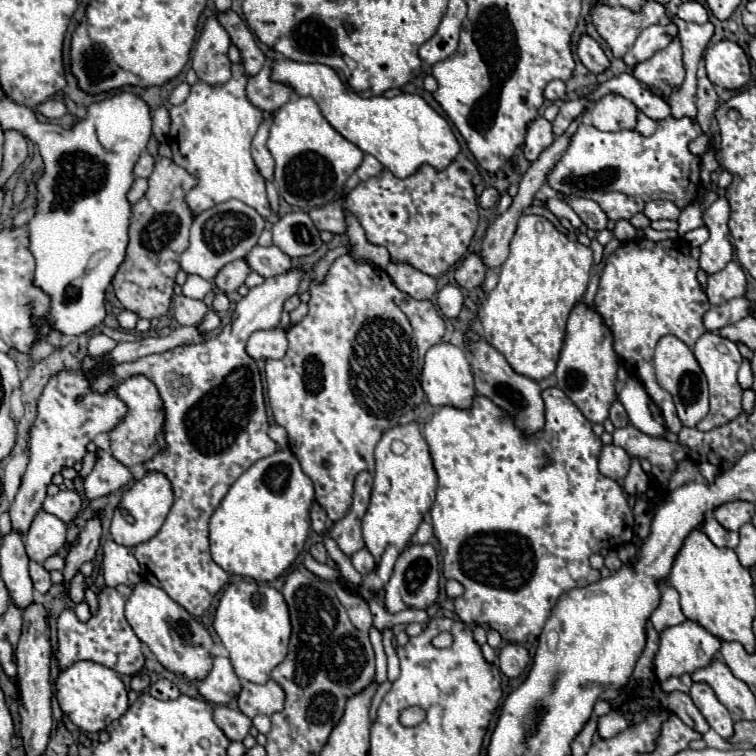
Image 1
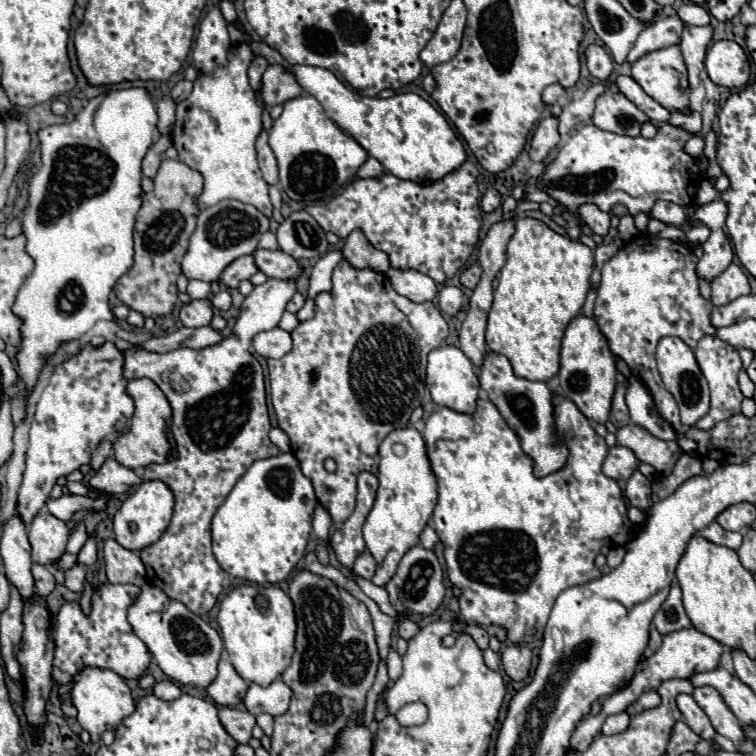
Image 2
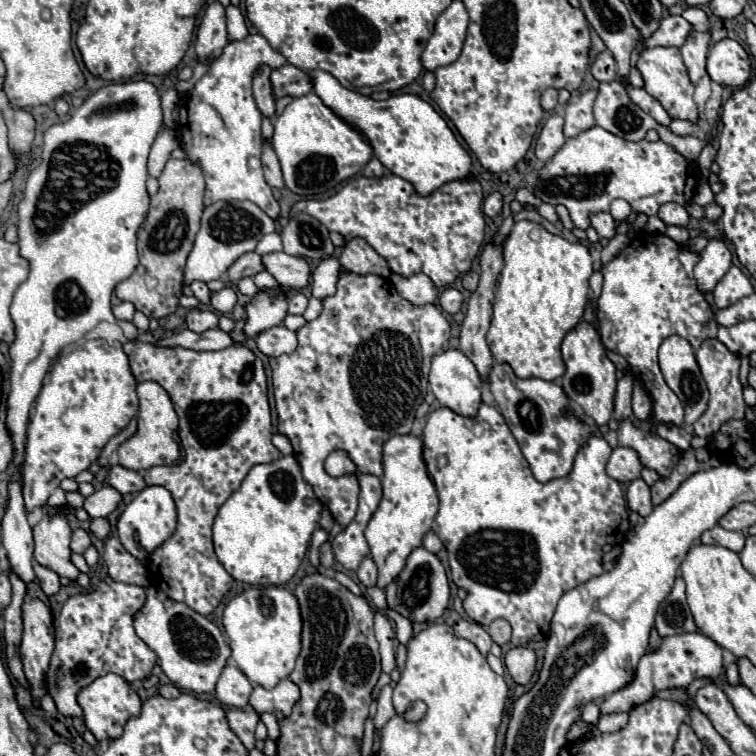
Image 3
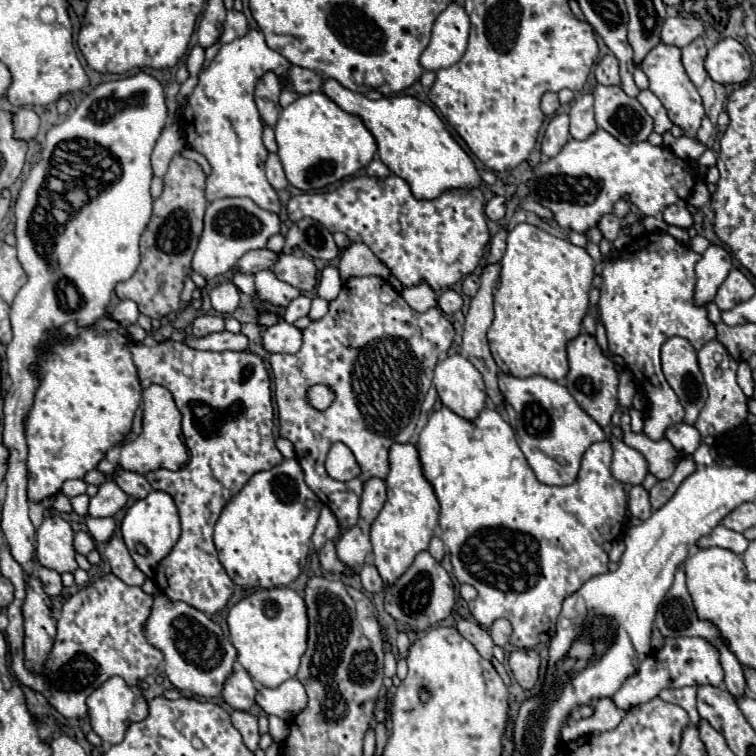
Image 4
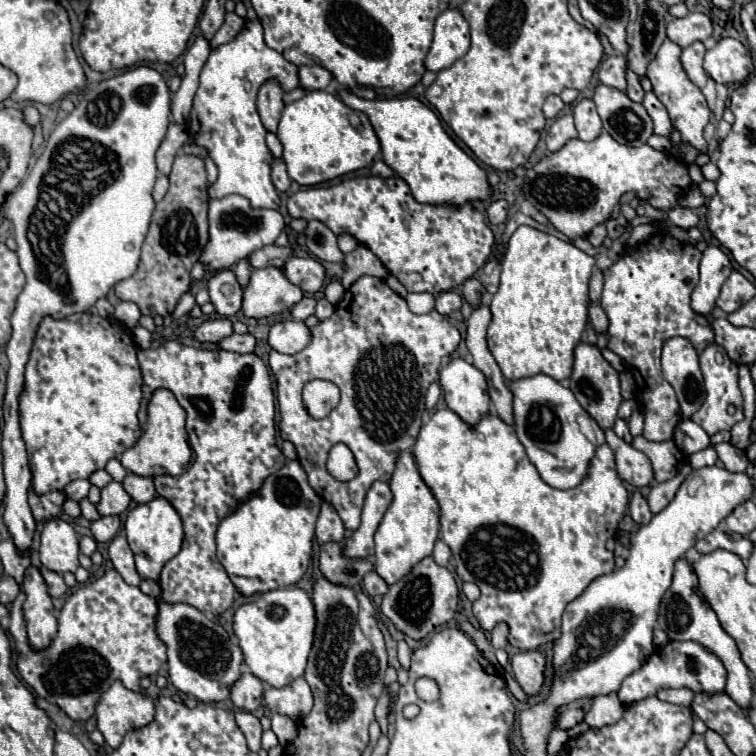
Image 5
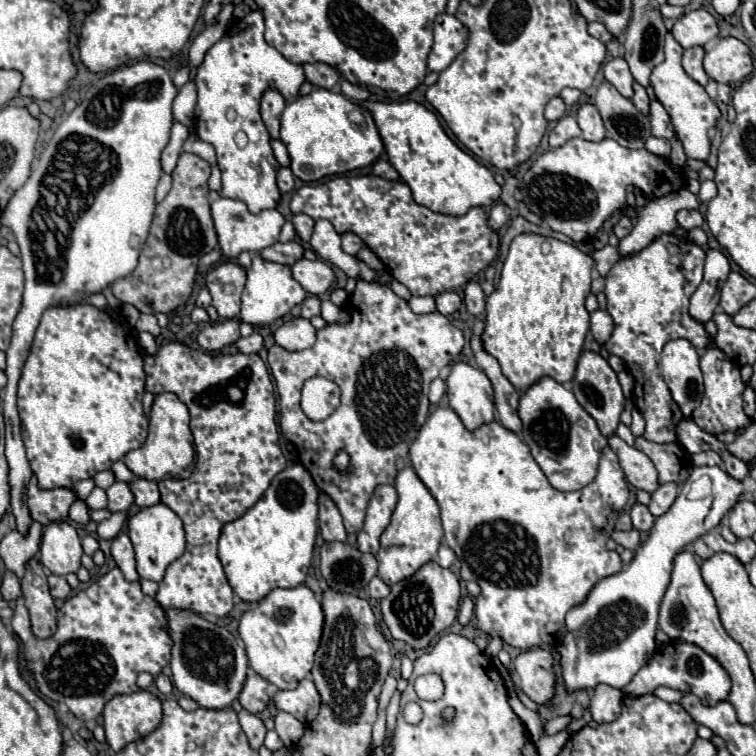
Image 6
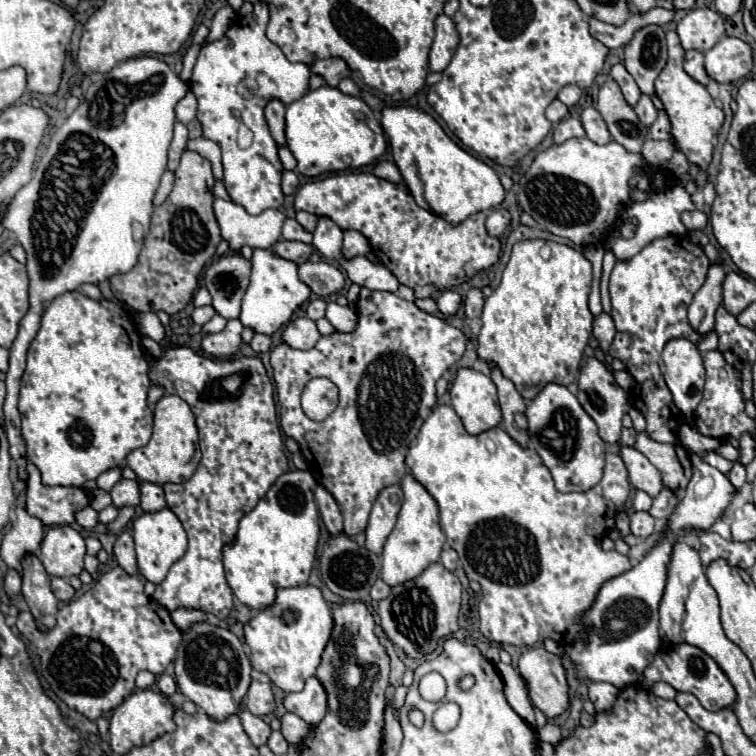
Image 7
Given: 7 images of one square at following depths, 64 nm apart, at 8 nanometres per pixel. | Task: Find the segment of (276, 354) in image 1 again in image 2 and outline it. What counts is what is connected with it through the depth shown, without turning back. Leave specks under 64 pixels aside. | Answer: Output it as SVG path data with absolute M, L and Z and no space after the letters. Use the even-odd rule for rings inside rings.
M272 328L268 332L258 332L252 338L252 350L264 358L282 358L292 348L292 338L282 328Z

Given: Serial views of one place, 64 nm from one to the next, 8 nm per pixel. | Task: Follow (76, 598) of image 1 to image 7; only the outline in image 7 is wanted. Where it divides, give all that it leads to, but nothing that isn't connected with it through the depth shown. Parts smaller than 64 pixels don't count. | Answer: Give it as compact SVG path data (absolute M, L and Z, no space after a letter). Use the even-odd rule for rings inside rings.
M50 526L40 544L40 562L50 576L70 578L84 570L86 544L72 526Z

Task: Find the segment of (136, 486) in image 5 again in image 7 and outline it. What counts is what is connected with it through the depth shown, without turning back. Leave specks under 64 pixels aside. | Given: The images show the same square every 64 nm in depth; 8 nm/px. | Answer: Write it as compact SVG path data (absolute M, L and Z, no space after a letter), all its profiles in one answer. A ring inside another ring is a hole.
M140 482L140 508L144 512L158 512L160 508L166 508L162 486Z

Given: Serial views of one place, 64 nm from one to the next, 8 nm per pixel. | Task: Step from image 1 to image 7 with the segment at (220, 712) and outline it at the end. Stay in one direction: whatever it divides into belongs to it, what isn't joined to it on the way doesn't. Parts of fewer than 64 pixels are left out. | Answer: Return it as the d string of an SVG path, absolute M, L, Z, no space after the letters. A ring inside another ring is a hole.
M242 710L238 716L240 716L242 726L246 728L246 734L248 734L248 738L252 740L252 744L254 744L254 746L266 744L268 736L270 736L270 732L272 732L270 726L268 726L260 716L254 716L254 714L248 712L248 710Z

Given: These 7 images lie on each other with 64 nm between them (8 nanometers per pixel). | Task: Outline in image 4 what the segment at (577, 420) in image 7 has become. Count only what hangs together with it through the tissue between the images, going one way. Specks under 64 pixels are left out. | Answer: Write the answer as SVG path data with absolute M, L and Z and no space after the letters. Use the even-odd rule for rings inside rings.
M498 372L498 388L504 398L508 424L516 432L520 450L542 484L570 484L578 476L580 456L588 444L604 440L602 428L576 404L572 394L554 380L544 376L516 378L508 372Z

